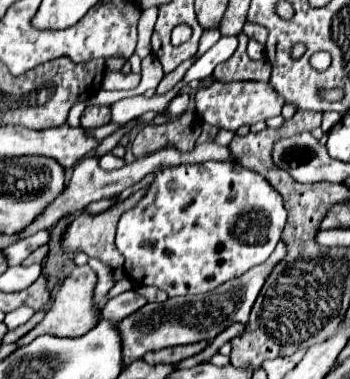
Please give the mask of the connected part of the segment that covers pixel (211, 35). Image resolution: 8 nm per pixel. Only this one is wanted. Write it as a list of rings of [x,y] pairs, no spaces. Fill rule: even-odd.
[[[205,29],[199,41],[196,57],[201,57],[209,48],[211,48],[221,38],[220,30]]]

